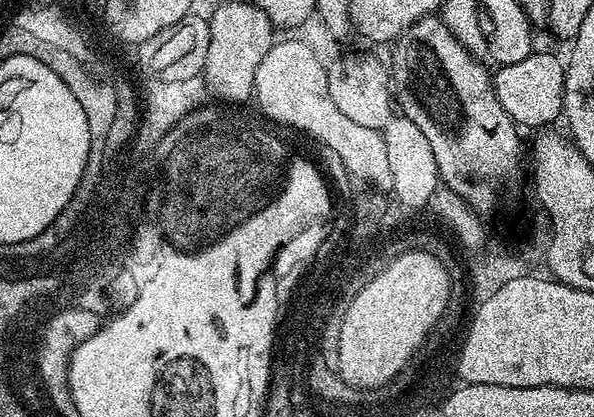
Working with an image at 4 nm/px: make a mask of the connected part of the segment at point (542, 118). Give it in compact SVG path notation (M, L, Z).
M534 50L522 62L502 64L495 69L494 83L496 97L502 102L502 110L521 129L543 129L552 126L557 119L561 119L564 110L564 69L565 61L560 60L552 52L540 52Z

